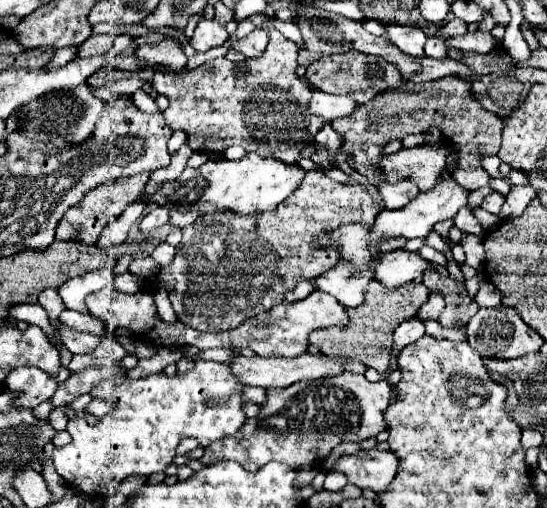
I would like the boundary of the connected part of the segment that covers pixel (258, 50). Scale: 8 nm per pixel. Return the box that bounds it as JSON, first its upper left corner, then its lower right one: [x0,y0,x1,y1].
[231,29,269,57]

